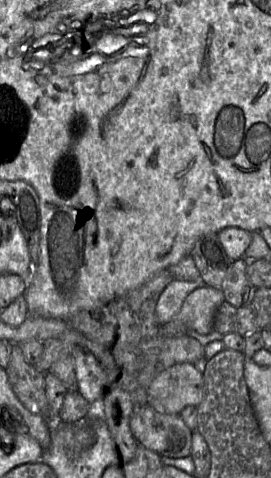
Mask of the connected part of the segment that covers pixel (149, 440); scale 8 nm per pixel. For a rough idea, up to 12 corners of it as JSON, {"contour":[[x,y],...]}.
{"contour":[[134,408],[130,429],[160,456],[191,455],[192,430],[180,415]]}

